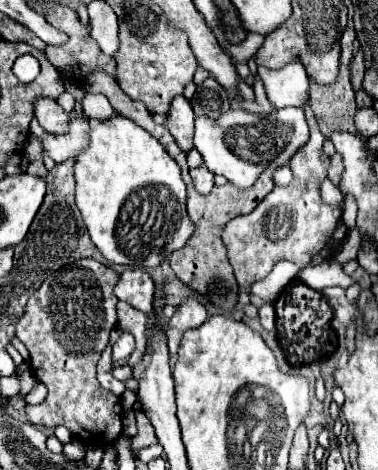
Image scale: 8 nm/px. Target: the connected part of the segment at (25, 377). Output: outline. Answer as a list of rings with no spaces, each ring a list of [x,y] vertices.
[[[30,369],[23,371],[21,374],[17,375],[21,387],[21,396],[25,397],[27,393],[34,387],[36,383],[36,378]]]

